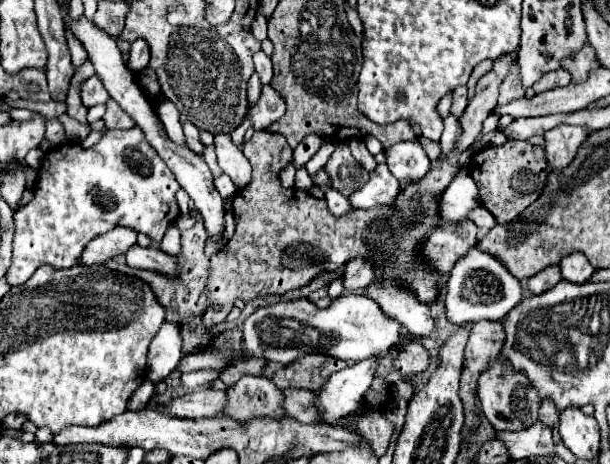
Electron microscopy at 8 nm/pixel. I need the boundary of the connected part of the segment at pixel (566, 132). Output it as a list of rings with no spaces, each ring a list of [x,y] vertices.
[[[557,125],[551,131],[545,133],[545,153],[547,153],[547,163],[551,169],[563,169],[571,163],[571,159],[577,153],[577,147],[583,143],[587,137],[589,129],[587,127],[577,127],[577,125]]]

